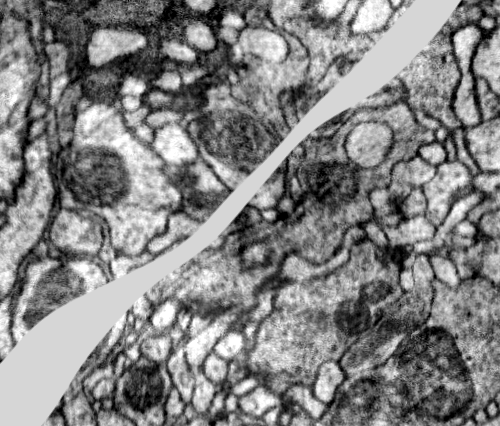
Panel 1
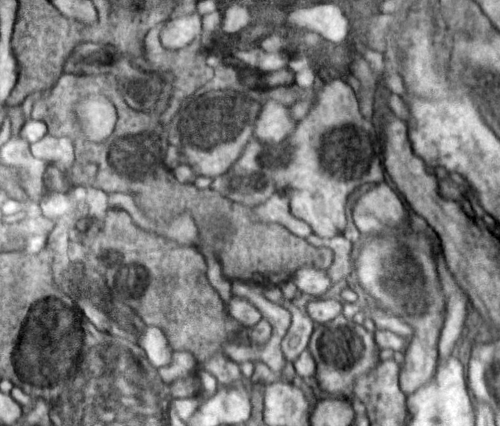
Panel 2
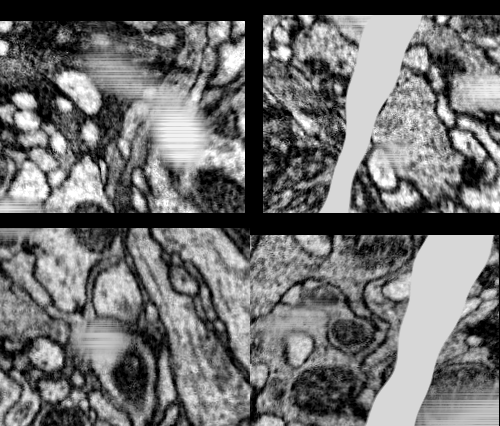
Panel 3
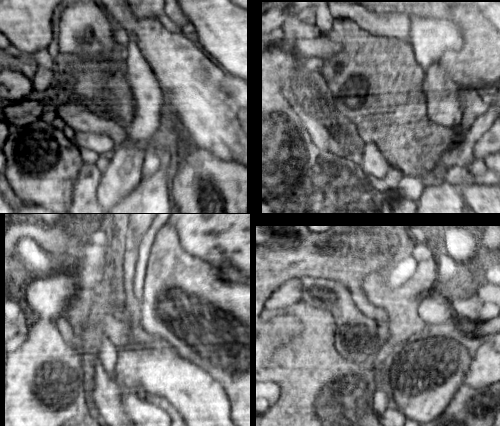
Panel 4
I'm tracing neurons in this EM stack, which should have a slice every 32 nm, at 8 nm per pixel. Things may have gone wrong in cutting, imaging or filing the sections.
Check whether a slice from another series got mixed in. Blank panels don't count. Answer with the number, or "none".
none

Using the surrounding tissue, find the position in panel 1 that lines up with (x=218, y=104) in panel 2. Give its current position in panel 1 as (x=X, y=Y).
(x=230, y=126)

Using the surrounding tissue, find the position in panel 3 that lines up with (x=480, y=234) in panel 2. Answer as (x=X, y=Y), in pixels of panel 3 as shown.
(x=205, y=338)

